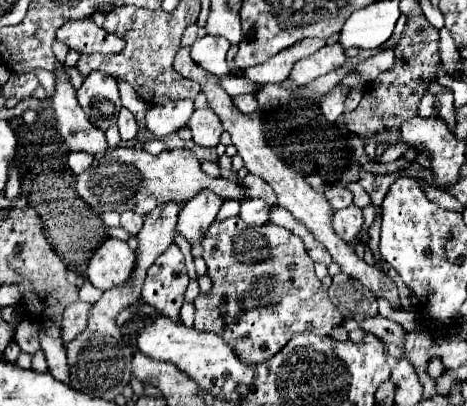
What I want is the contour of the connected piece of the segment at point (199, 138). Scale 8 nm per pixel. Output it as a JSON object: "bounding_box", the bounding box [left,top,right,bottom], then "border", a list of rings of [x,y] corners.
{"bounding_box":[188,107,224,147],"border":[[[208,107],[194,111],[188,121],[188,127],[194,135],[192,139],[202,147],[216,147],[220,143],[222,131],[224,131],[218,115]]]}

